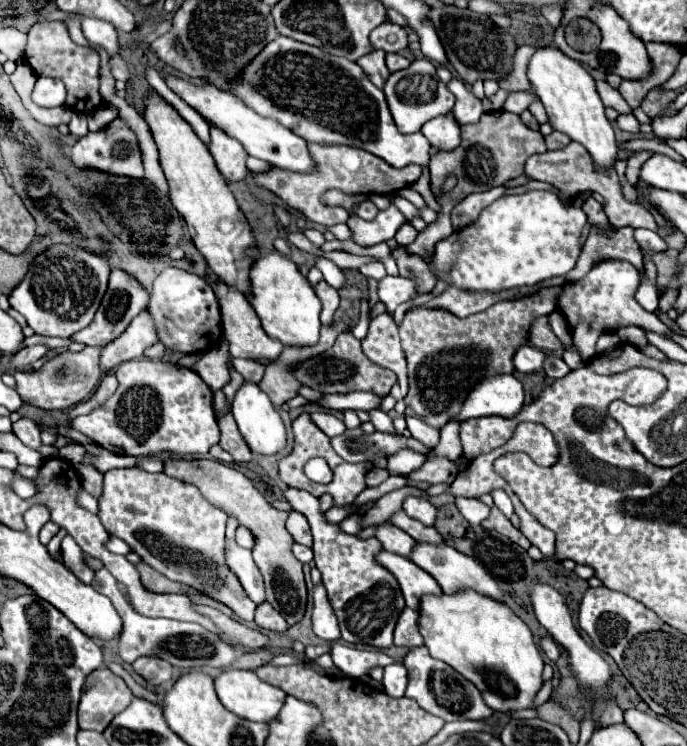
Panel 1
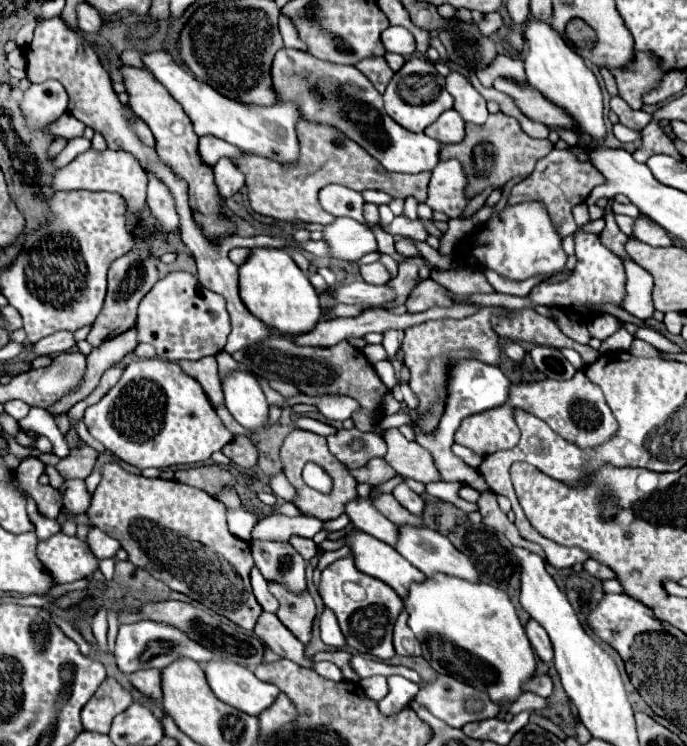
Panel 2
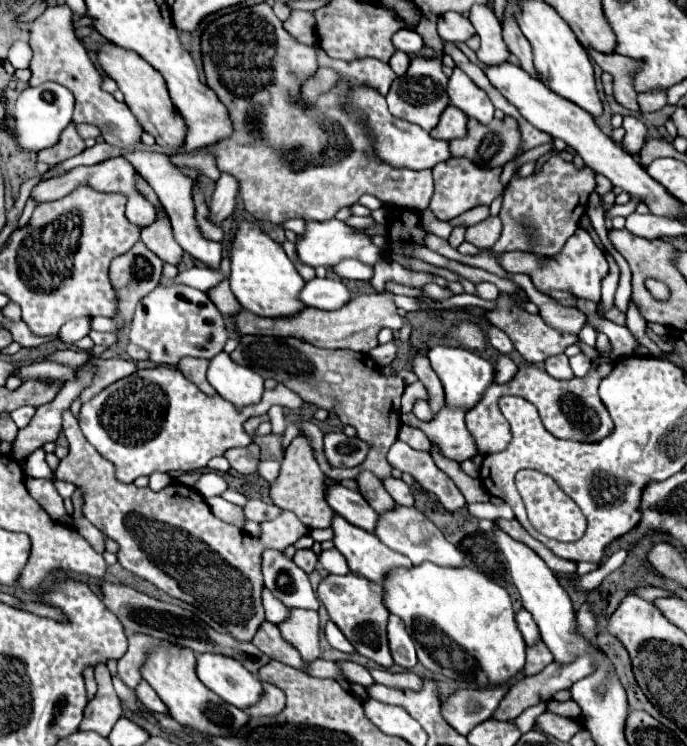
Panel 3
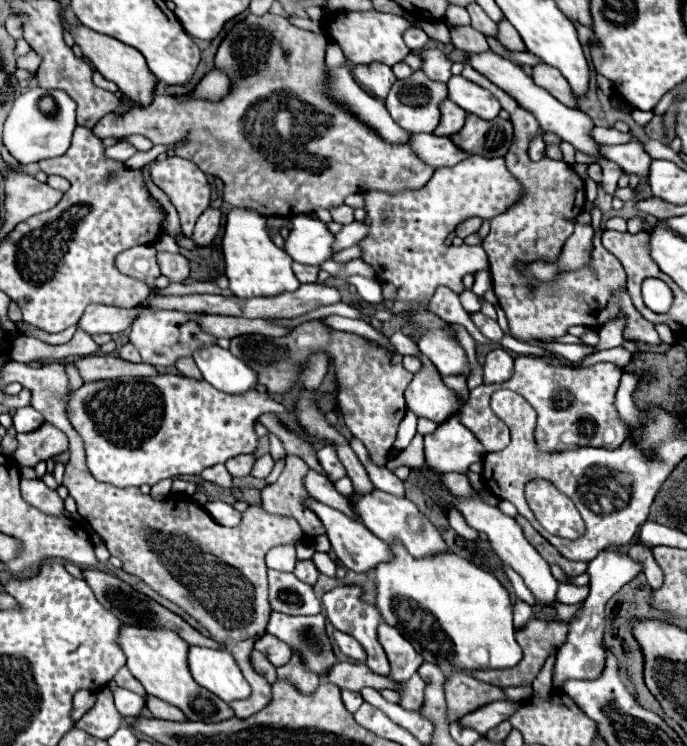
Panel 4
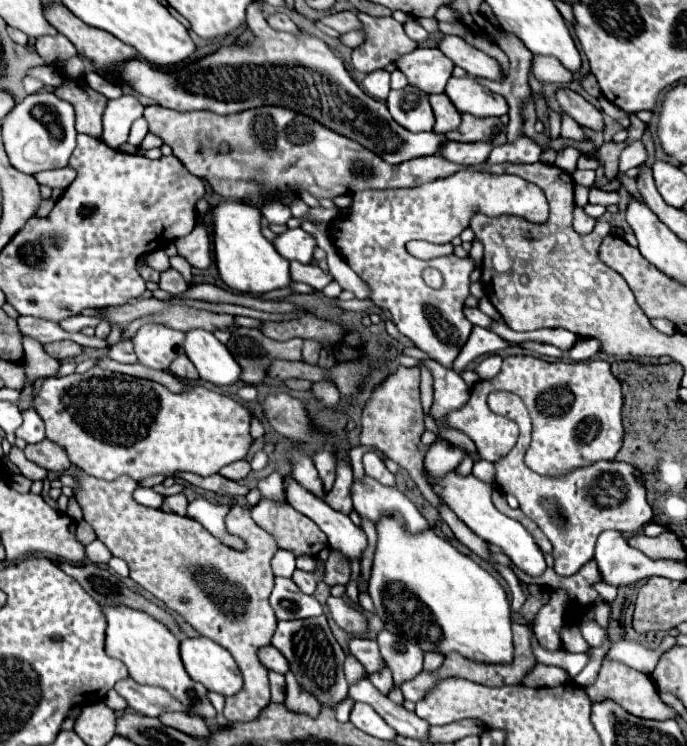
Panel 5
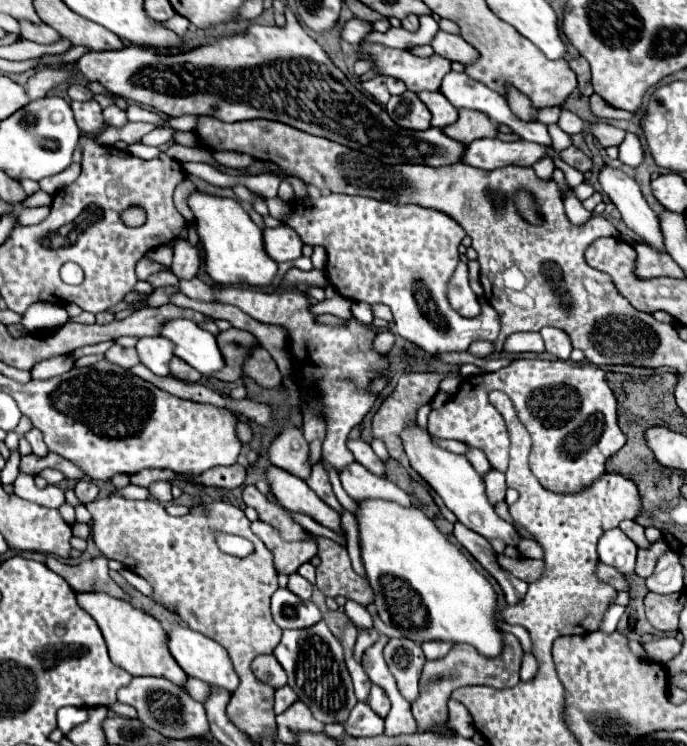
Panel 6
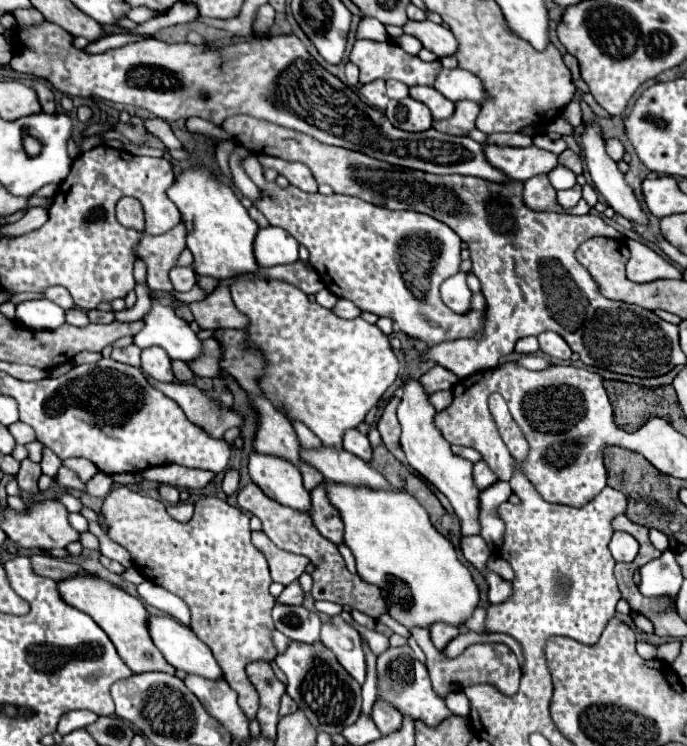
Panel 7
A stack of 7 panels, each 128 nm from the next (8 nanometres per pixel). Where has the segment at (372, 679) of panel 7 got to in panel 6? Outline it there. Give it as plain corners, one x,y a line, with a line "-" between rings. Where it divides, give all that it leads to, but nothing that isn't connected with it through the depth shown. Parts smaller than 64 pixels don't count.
347,600
344,608
347,616
358,630
373,628
372,616
366,607
363,607
352,600

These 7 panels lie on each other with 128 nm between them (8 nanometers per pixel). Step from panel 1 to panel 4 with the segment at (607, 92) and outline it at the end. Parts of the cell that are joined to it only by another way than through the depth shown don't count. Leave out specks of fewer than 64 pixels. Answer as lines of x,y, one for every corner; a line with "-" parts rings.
638,140
628,142
624,146
602,146
600,152
604,152
604,158
616,162
624,172
636,174
640,180
648,178
648,168
652,158
644,152
642,144

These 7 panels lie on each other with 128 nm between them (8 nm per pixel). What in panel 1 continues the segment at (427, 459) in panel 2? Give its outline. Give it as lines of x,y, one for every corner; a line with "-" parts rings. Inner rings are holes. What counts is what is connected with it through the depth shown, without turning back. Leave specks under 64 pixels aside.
370,410
370,422
374,424
374,428
378,432
388,432
388,434
396,434
394,430
394,424
392,424
392,418
382,412
382,410
-
400,448
400,452
394,452
388,456
388,470
390,474
410,474
418,470
426,462
426,456
412,450
412,448

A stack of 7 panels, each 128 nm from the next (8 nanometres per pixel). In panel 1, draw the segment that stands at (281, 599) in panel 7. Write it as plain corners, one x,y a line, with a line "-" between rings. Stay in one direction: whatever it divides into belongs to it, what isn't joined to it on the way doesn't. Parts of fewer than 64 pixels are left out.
292,510
292,512
290,512
290,518
288,518
288,522
286,522
286,528
288,528
288,532
292,534
294,542
298,542
298,544
302,544
302,546
312,546
310,524
308,524
308,520
306,520
304,514

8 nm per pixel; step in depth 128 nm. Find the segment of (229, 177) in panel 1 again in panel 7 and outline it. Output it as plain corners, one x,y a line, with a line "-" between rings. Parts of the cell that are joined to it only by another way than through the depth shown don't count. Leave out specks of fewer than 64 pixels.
176,266
170,270
170,282
176,292
188,292
188,290
192,290
192,286
196,282
196,274
194,274
192,266
186,266
186,268

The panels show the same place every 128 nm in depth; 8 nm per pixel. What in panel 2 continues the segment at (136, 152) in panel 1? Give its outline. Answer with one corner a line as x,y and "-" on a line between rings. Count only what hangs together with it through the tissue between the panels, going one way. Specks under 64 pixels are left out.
86,150
80,156
76,156
74,162
64,166
62,170
56,170
52,178
52,190
108,190
108,192
118,192
124,196
130,212
134,216
140,216
142,210
146,208
146,186
148,186
148,176
140,168
138,160
134,160
132,154
128,152
96,152
96,150

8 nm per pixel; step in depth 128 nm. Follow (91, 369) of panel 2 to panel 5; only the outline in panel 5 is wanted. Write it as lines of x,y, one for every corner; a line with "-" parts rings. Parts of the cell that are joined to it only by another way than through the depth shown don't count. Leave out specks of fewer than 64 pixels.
42,440
38,444
28,444
24,448
24,454
30,462
34,462
46,470
52,470
52,472
64,472
72,466
66,452
50,440

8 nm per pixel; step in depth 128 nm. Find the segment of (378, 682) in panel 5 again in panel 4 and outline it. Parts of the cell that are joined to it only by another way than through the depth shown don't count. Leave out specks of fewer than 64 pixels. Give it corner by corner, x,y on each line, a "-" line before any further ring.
338,586
330,592
324,594
322,598
322,604
326,608
326,614
328,614
328,620
332,622
332,626
340,632
346,632
350,636
354,636
362,646
364,650
368,652
368,668
374,672
374,674
380,674
380,676
388,676
390,674
390,664
388,664
388,658
386,658
386,652
382,650
380,642
378,642
378,636
376,636
376,628
380,624
380,612
366,604
362,598
360,598
362,590
358,586

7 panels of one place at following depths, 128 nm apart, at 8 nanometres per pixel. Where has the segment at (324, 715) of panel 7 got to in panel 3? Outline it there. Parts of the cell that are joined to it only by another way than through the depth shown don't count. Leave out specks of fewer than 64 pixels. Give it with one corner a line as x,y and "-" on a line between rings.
264,590
264,594
262,594
262,602
264,602
264,610
266,610
266,620
270,624
280,626
284,620
288,620
290,610
280,600
276,600
268,590

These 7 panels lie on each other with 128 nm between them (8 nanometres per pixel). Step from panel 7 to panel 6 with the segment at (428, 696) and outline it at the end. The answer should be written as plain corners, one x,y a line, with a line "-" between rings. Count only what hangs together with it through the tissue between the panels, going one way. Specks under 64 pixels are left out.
392,638
384,648
384,660
396,678
400,694
408,702
416,700
420,672
426,662
422,648
408,638

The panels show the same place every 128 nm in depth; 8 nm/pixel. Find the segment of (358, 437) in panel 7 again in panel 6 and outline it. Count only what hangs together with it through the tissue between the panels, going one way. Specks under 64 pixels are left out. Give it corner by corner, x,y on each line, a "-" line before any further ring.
356,438
356,440
348,440
348,450
354,454
356,462
360,462
364,468
368,468
372,474
376,476
384,476
384,464
382,460
374,454
374,450
370,448
368,442

